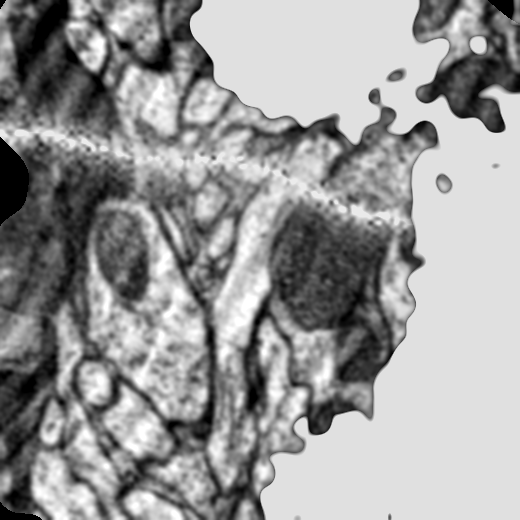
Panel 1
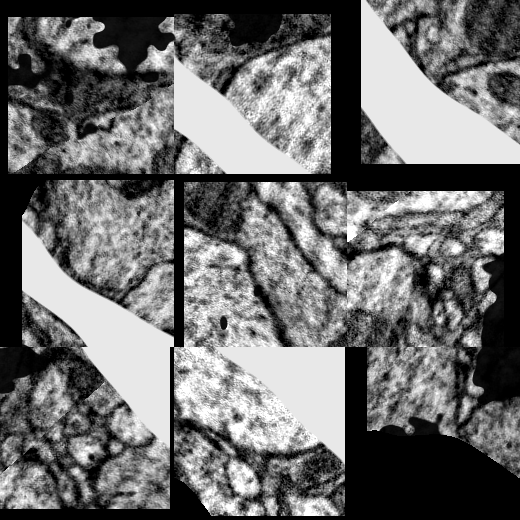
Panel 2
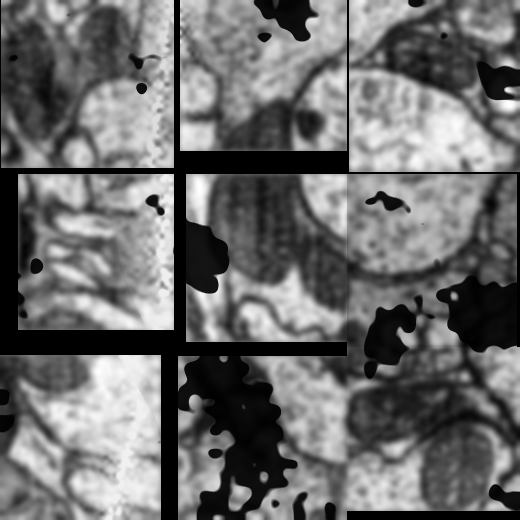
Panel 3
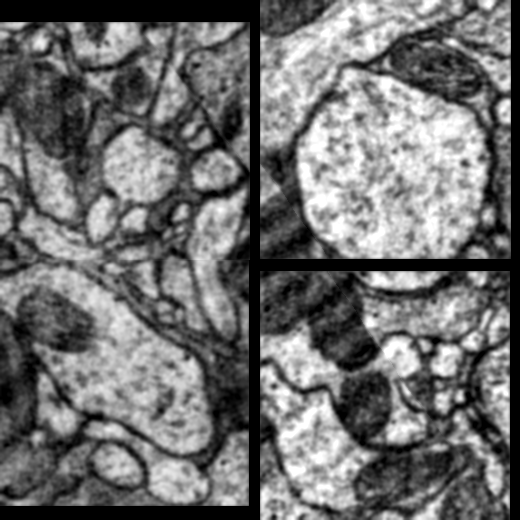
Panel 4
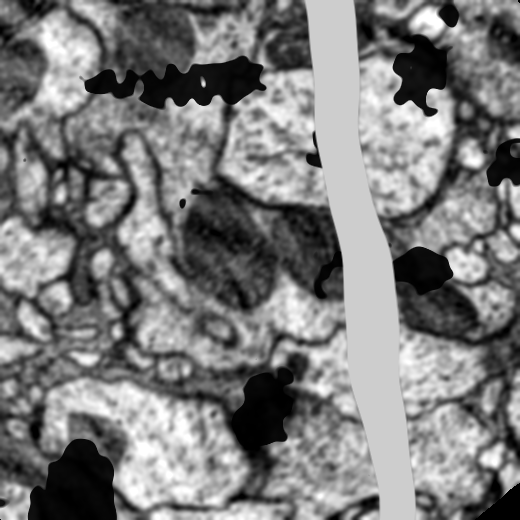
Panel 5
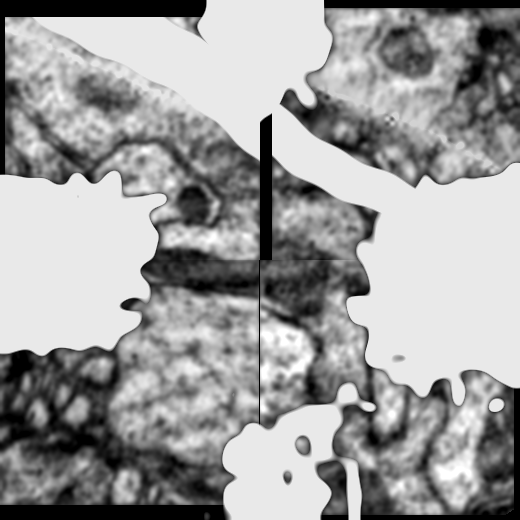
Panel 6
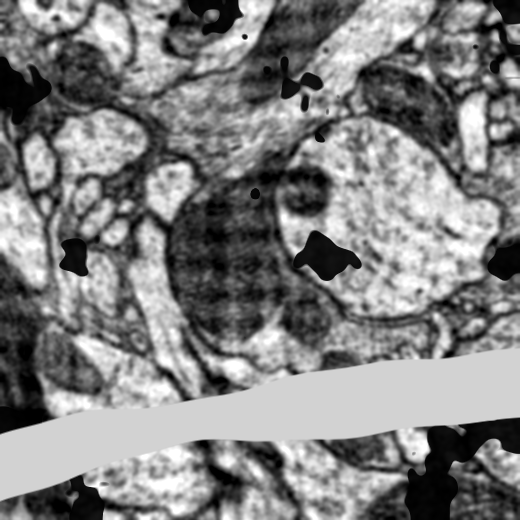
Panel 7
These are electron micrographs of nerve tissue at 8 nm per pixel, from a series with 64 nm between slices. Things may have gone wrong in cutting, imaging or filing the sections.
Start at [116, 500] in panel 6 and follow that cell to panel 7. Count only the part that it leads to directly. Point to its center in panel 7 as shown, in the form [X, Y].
[472, 123]

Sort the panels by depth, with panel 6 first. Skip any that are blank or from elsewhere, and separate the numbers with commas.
6, 2, 5, 4, 3, 1, 7

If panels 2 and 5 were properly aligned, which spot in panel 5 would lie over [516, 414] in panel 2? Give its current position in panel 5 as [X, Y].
[500, 91]

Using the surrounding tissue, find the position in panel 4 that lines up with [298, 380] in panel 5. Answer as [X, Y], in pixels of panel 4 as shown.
[266, 413]

